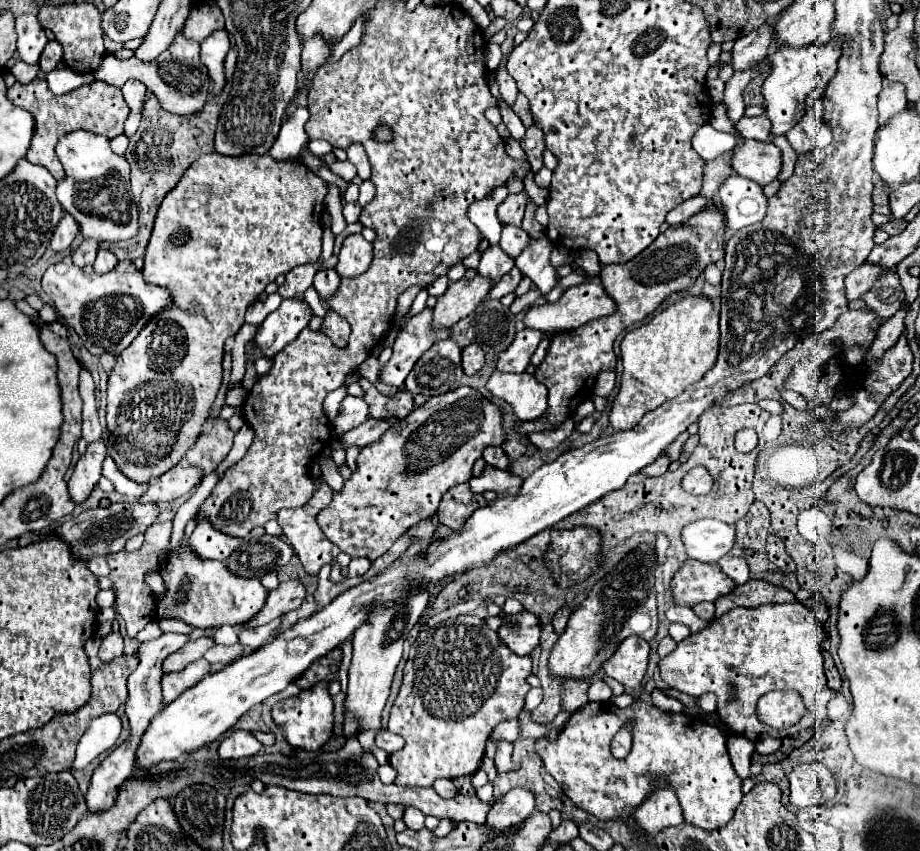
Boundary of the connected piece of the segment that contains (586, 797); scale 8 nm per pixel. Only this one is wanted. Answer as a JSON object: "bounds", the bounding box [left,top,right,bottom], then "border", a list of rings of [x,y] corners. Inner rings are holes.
{"bounds":[537,701,743,831],"border":[[[639,701],[627,709],[619,709],[615,705],[611,707],[609,703],[587,703],[569,717],[569,721],[565,723],[565,727],[555,743],[547,743],[545,739],[541,739],[537,743],[537,753],[543,759],[545,769],[563,787],[563,793],[569,799],[573,799],[573,803],[577,807],[595,815],[597,819],[603,819],[603,821],[629,819],[635,813],[635,809],[653,791],[655,777],[663,777],[667,783],[671,783],[673,791],[677,793],[685,823],[713,831],[713,829],[727,825],[733,819],[735,809],[743,799],[741,779],[731,765],[725,741],[727,741],[727,737],[723,735],[723,731],[719,727],[707,725],[701,719],[695,721],[695,717],[685,715],[685,713],[661,711],[659,707],[645,703],[645,701]],[[629,719],[635,721],[633,747],[625,759],[615,759],[611,755],[611,741],[613,741],[615,733],[621,729],[621,725],[627,723]]]}

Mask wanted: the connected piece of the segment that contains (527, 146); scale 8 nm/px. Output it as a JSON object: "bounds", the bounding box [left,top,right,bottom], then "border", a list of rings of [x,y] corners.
{"bounds":[521,125,545,173],"border":[[[531,125],[521,141],[527,157],[529,157],[529,165],[531,169],[537,173],[541,167],[543,167],[543,151],[545,151],[545,145],[543,145],[543,131],[535,125]]]}

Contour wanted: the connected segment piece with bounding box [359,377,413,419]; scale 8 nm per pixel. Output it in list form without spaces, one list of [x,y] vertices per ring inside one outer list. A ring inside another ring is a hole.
[[[365,377],[359,379],[359,385],[367,391],[363,397],[369,405],[371,417],[399,417],[405,419],[413,409],[413,395],[407,391],[399,391],[395,397],[387,397],[375,389],[373,383],[369,383]]]

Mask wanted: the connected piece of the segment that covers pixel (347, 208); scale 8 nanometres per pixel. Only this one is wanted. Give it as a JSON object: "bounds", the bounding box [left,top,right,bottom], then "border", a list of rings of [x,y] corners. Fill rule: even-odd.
{"bounds":[343,203,361,223],"border":[[[345,203],[343,205],[343,215],[345,215],[347,223],[359,221],[359,213],[361,213],[361,205],[359,203]]]}

